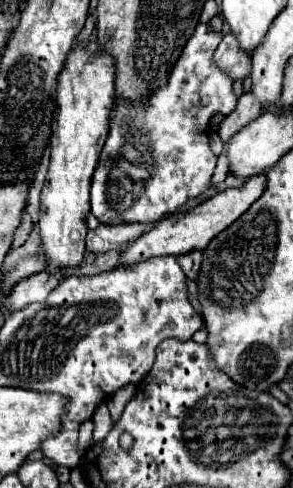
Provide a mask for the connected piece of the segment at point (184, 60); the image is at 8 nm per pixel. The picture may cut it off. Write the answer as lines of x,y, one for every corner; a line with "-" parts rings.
200,22
172,68
166,86
160,86
148,94
148,98
138,102
124,102
122,98
116,100
110,134
92,176
92,214
102,224
158,222
176,212
188,200
212,188
216,156
208,144
208,124
212,114
230,116
238,104
238,98
232,92
232,78
228,78
220,66
212,66
212,54
220,42
222,34
214,32
210,24

